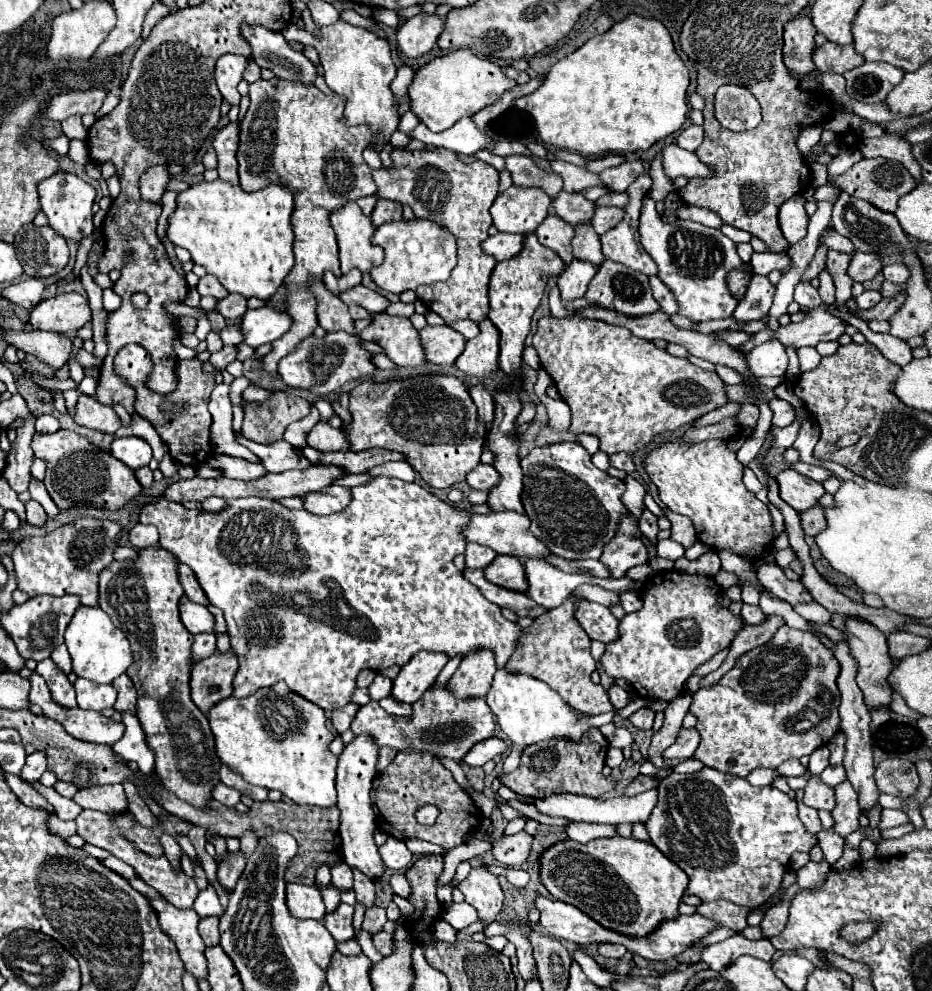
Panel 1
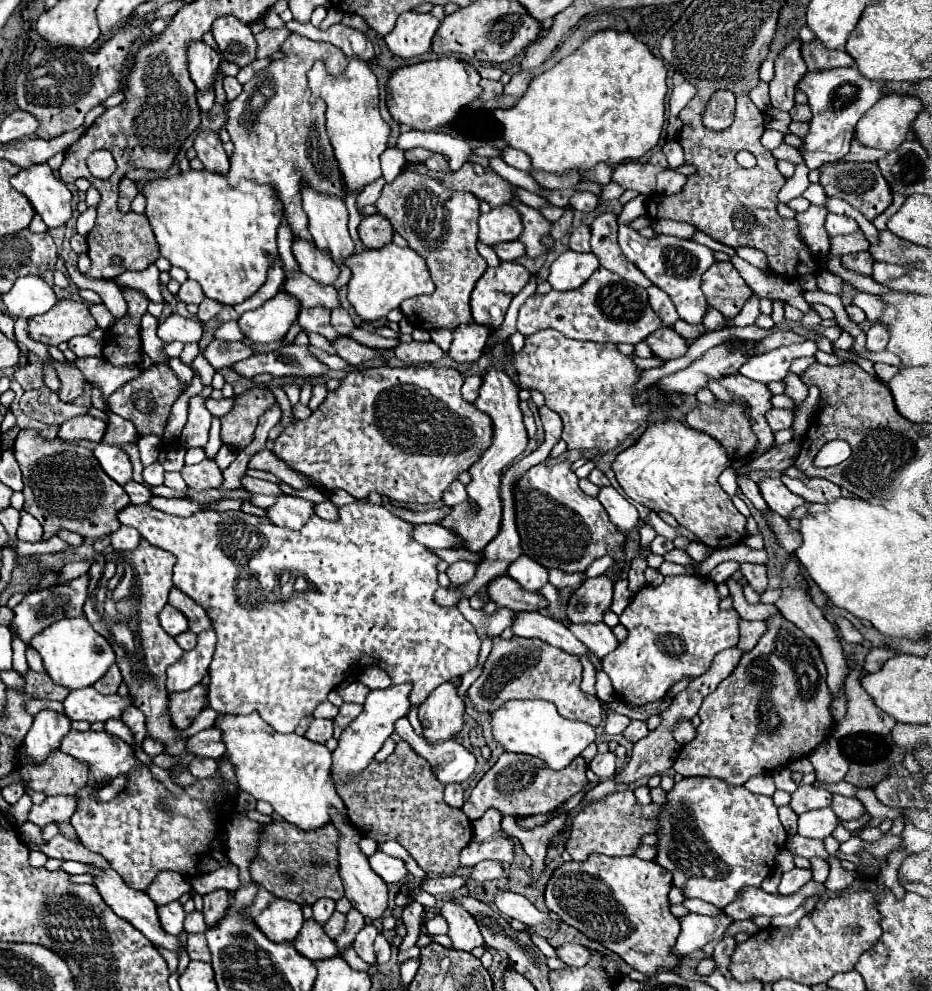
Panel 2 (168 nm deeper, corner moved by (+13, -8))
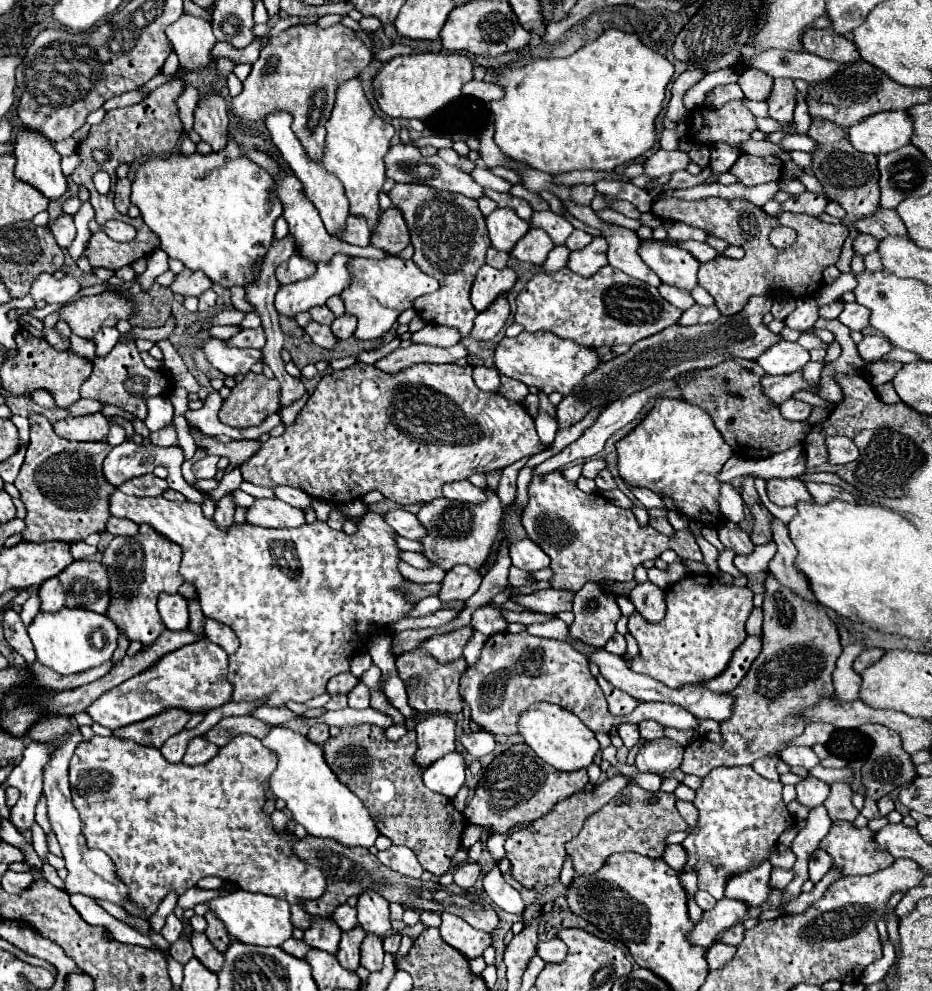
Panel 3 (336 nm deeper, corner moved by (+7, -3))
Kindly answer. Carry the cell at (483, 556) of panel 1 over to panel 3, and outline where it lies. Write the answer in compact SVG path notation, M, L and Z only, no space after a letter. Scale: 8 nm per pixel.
M456 565L452 567L446 577L440 583L440 593L438 599L442 603L450 601L468 601L480 587L482 575L466 565Z

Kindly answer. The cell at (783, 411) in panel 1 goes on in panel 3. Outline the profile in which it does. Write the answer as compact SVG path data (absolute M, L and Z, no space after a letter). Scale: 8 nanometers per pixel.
M788 399L780 405L782 417L786 417L790 421L806 421L812 409L814 409L812 405L804 403L804 401L798 401L798 399Z

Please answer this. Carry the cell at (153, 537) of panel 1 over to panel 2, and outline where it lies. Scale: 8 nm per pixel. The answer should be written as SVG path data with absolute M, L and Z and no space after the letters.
M120 526L116 532L110 534L110 538L112 538L114 550L134 550L142 540L142 536L138 536L138 530L130 526Z

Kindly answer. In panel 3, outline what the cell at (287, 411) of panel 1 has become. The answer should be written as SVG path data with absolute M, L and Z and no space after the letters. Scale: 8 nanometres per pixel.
M250 371L232 387L232 393L228 399L224 399L218 417L230 427L250 427L260 425L268 415L278 413L278 409L280 383Z

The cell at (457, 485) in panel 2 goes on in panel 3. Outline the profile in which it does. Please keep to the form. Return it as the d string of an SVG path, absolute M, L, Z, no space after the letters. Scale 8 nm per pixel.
M452 481L444 485L444 497L466 503L484 503L486 493L484 489L474 487L470 481Z

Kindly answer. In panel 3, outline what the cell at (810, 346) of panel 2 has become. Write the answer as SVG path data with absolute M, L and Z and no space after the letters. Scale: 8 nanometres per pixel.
M780 341L772 345L768 351L764 351L756 363L768 373L768 375L784 375L792 371L800 371L810 361L808 351L798 343Z

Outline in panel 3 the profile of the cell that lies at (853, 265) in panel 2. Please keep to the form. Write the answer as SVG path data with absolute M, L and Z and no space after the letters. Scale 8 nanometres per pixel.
M858 233L858 237L854 239L854 253L858 255L866 255L866 253L872 253L878 249L878 239L872 239L872 235L864 235L864 233Z

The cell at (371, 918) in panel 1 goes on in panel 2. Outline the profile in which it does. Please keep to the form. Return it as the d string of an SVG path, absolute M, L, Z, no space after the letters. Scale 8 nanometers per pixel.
M364 926L364 928L358 932L358 936L356 936L354 944L352 944L354 950L356 950L356 954L358 954L364 962L368 962L368 964L376 962L374 948L372 948L376 936L378 936L378 930L376 930L374 926Z

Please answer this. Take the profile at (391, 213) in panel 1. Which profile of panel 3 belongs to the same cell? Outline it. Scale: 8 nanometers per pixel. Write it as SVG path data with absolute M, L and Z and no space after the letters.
M396 207L384 211L378 217L378 223L374 229L376 233L372 233L374 237L370 237L370 243L374 243L378 249L390 255L398 255L402 249L410 245L410 233L408 233L406 221L402 217L402 211Z

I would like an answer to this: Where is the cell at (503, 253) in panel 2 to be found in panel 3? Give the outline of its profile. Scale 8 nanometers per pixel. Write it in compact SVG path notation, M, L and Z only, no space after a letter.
M530 229L524 239L520 239L512 251L512 255L520 261L530 261L534 265L542 265L548 253L554 249L554 241L544 229Z

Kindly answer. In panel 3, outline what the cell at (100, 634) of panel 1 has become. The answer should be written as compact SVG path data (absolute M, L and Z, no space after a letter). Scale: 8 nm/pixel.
M60 609L56 613L40 611L36 619L28 625L28 635L36 651L36 661L44 667L54 669L60 675L80 673L100 663L108 661L116 649L118 627L112 619L92 611L80 609Z

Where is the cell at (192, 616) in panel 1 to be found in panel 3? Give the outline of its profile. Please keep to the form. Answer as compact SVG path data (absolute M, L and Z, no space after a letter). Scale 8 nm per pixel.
M160 593L158 611L160 611L160 617L168 629L184 631L188 627L188 603L182 595Z

